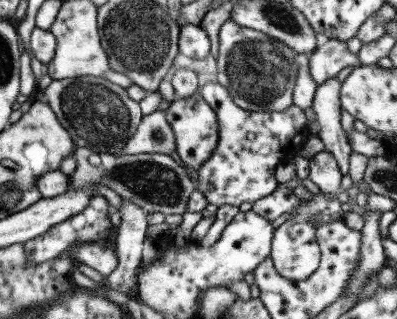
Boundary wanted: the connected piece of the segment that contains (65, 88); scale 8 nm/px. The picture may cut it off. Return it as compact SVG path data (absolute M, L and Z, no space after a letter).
M78 76L52 80L42 91L42 97L72 143L94 153L120 153L143 118L139 105L127 98L125 89L105 79Z

